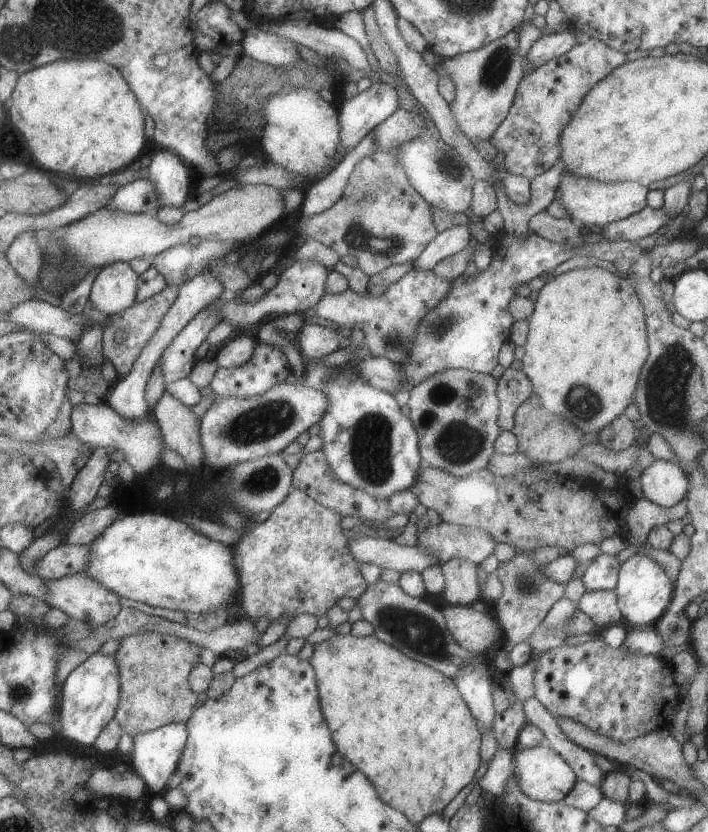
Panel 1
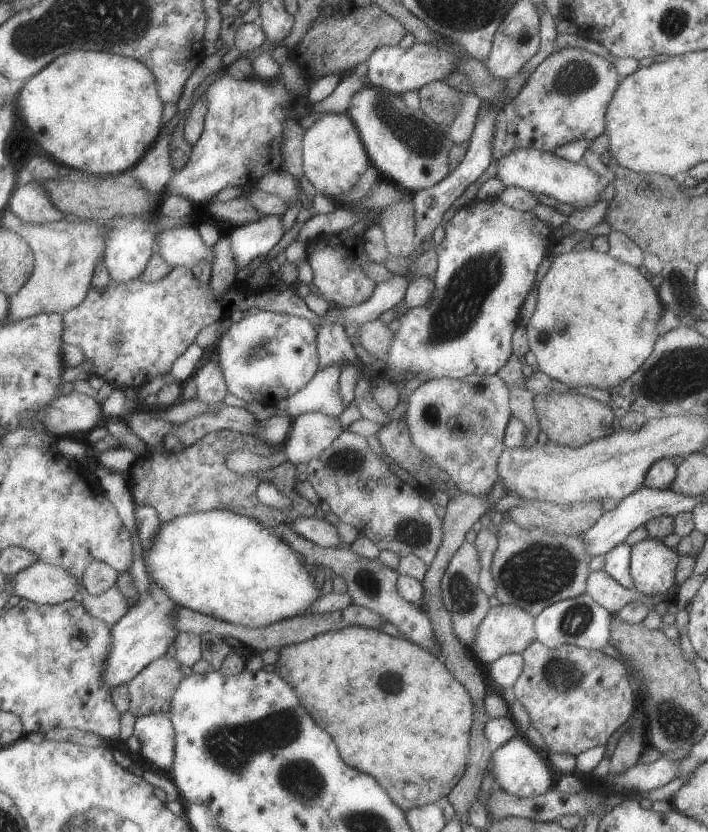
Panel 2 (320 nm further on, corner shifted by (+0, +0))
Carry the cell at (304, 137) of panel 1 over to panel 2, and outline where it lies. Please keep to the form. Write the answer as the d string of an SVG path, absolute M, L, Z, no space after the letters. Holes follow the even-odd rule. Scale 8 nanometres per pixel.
M345 112L319 116L310 128L303 130L302 174L314 186L316 193L335 200L358 183L371 162L353 121Z

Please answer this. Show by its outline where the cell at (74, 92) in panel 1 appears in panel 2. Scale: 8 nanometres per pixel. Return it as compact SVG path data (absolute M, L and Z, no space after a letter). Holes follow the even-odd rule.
M74 50L64 55L59 55L47 66L44 66L39 72L36 72L31 78L25 81L24 85L15 98L16 110L19 110L21 118L25 120L27 128L33 132L35 142L59 164L66 167L85 171L90 175L115 175L127 169L132 169L138 160L146 153L146 150L156 141L157 135L164 129L162 124L162 110L164 104L157 94L156 80L153 73L139 60L115 56L115 54L105 51L86 51Z

